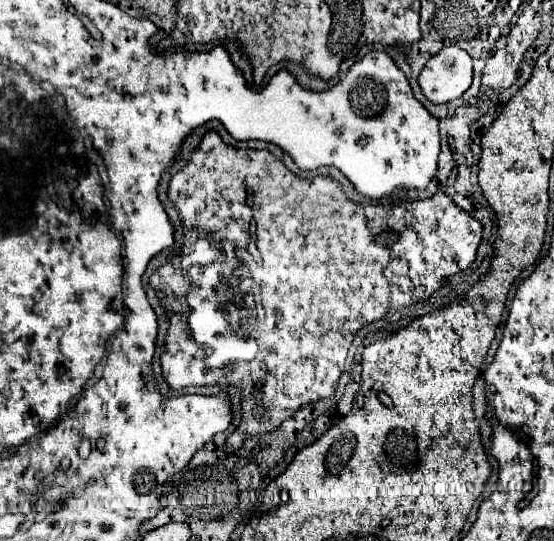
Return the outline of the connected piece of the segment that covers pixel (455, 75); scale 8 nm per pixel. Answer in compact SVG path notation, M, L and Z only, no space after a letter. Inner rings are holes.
M446 46L432 56L418 76L422 94L434 102L444 104L460 98L472 84L472 58L458 46Z

